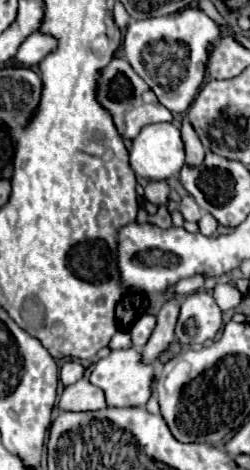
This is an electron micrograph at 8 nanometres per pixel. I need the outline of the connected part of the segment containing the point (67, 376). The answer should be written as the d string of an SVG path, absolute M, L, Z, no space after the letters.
M69 360L69 362L65 362L65 364L61 366L61 376L59 376L59 378L61 378L61 382L67 386L67 384L75 384L77 380L81 380L83 374L85 374L83 364L77 362L77 360Z

